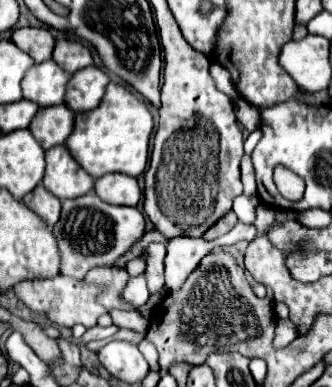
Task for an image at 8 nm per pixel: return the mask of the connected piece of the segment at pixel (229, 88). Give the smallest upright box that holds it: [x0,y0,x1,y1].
[209,64,241,100]

